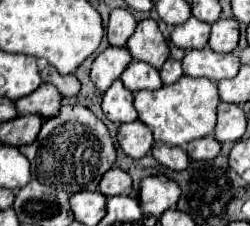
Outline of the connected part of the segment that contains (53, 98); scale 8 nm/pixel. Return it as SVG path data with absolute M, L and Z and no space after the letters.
M44 83L30 95L18 99L16 109L18 109L18 115L36 113L44 119L50 119L56 113L60 113L60 101L62 101L60 91L56 91L56 87L52 87L50 83Z

